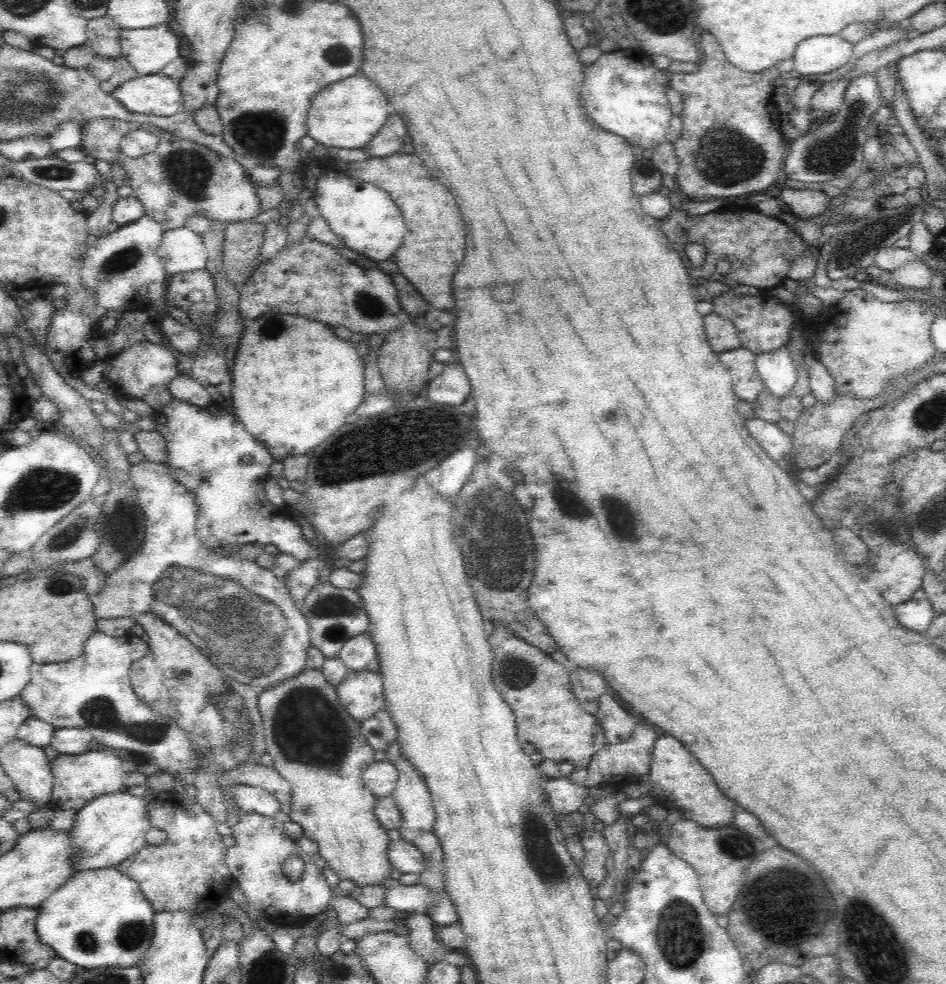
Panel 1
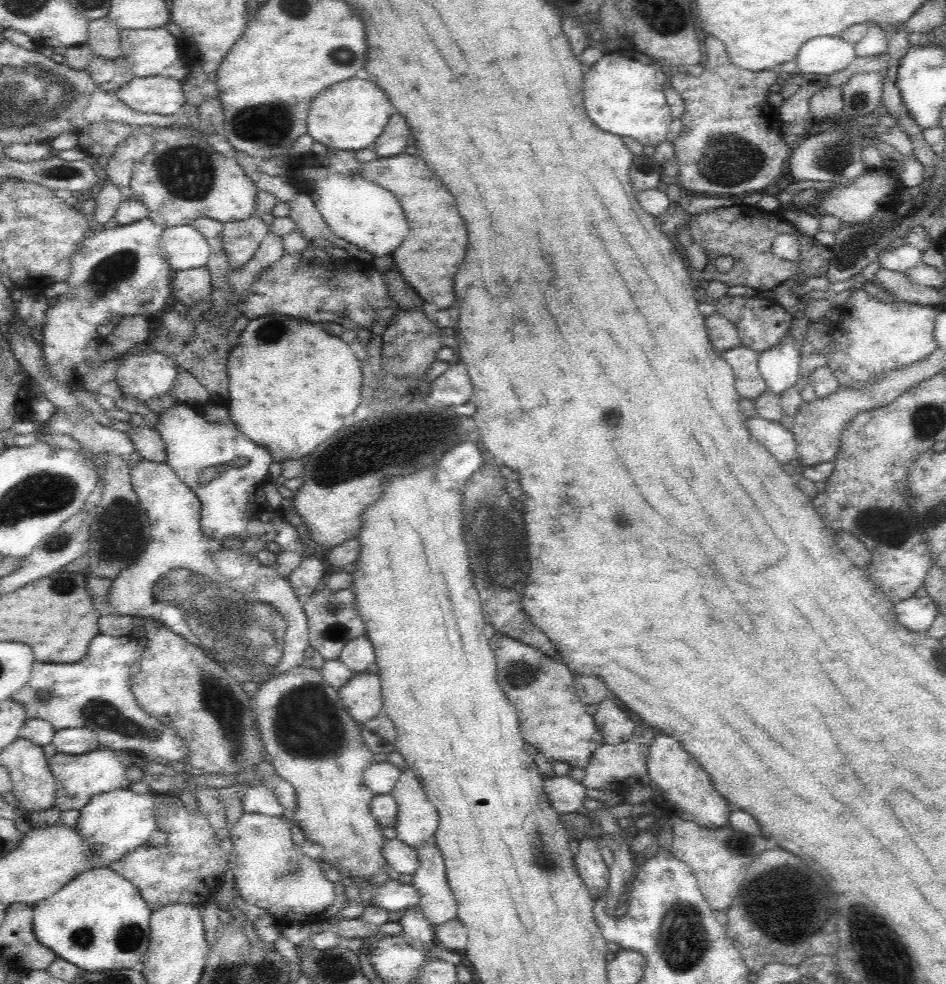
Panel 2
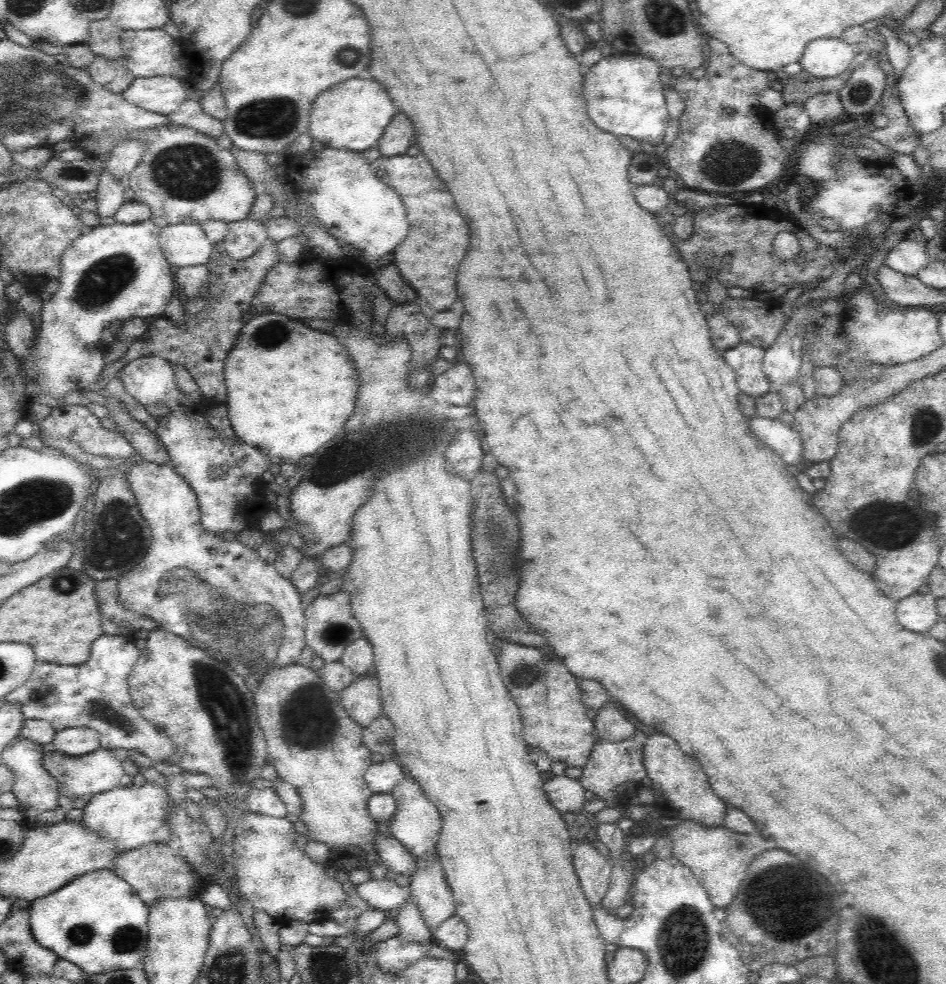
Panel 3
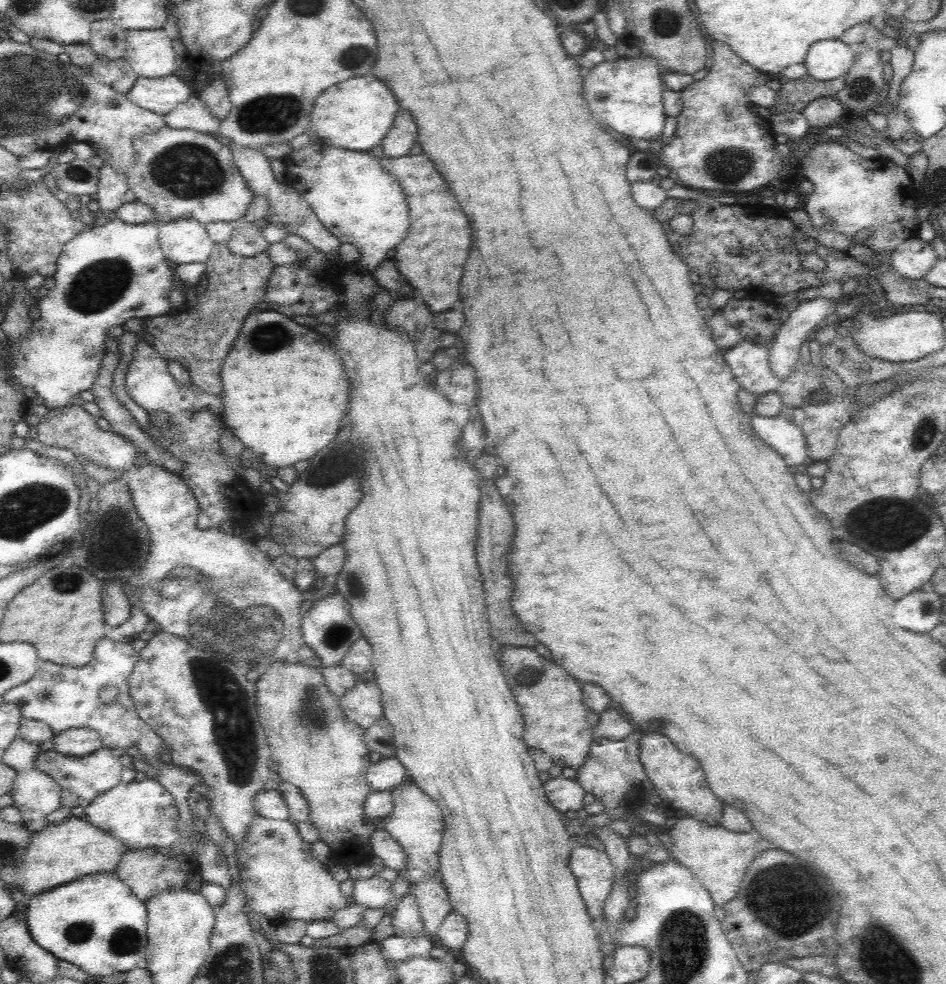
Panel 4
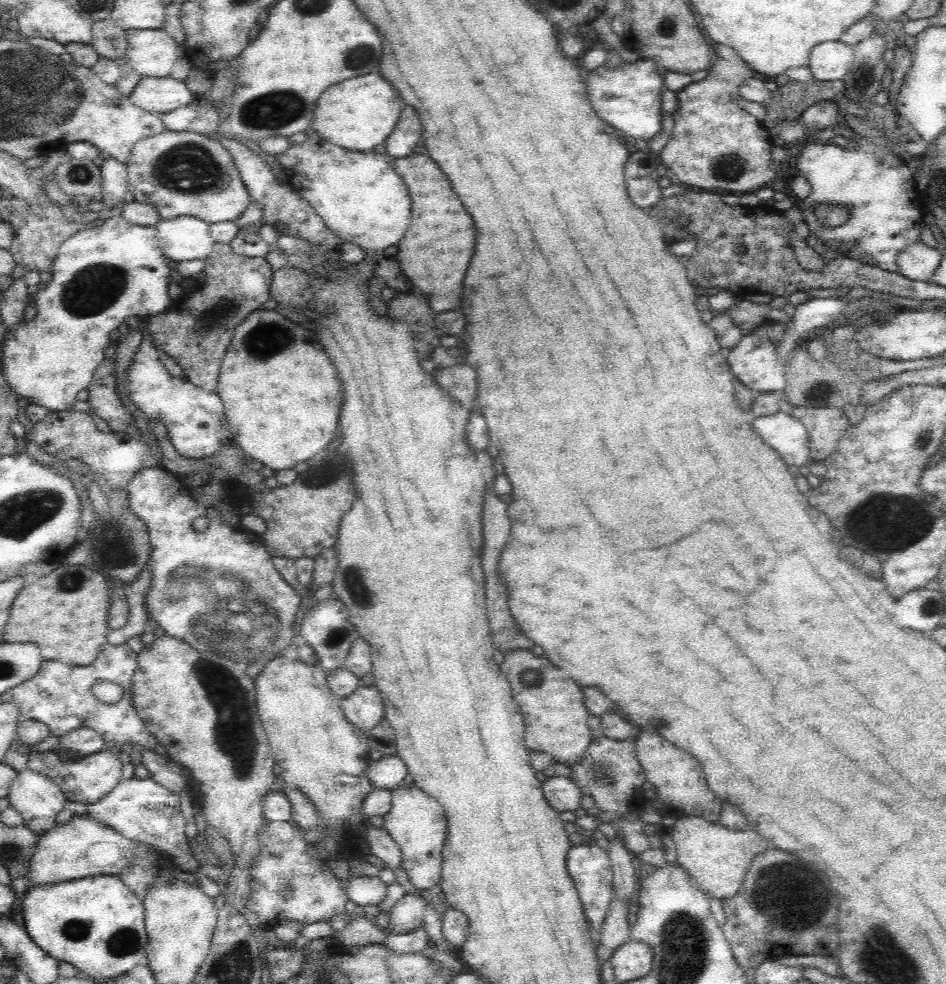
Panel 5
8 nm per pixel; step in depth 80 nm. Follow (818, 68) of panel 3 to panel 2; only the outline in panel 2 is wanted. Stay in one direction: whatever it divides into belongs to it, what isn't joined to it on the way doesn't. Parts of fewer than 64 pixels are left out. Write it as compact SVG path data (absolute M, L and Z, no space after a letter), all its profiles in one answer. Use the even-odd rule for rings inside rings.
M816 36L804 42L796 55L795 72L831 75L845 69L855 58L855 43L838 36Z

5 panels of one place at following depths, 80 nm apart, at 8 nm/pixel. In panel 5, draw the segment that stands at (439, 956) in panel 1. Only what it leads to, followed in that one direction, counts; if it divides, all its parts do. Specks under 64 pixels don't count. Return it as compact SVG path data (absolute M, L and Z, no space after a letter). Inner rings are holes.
M403 893L388 911L387 930L396 934L414 932L416 928L420 928L424 924L426 907L427 901L418 893Z

